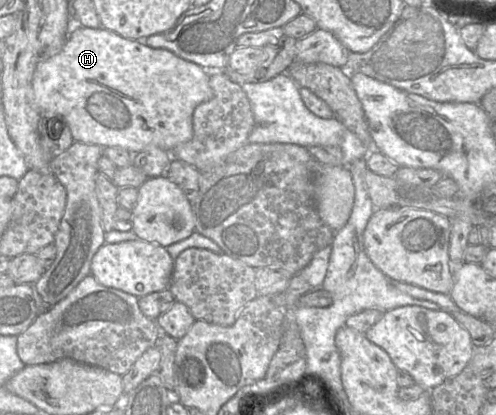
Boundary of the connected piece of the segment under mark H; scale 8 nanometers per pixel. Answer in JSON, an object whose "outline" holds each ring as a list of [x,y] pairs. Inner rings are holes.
{"outline":[[[72,27],[70,34],[59,53],[40,61],[35,68],[32,78],[33,103],[41,113],[61,115],[69,125],[73,140],[84,144],[106,147],[120,147],[137,154],[151,147],[158,147],[171,153],[178,145],[190,141],[193,137],[193,112],[195,108],[213,97],[209,83],[210,72],[201,66],[184,60],[167,49],[149,47],[145,42],[126,39],[105,28]]]}

